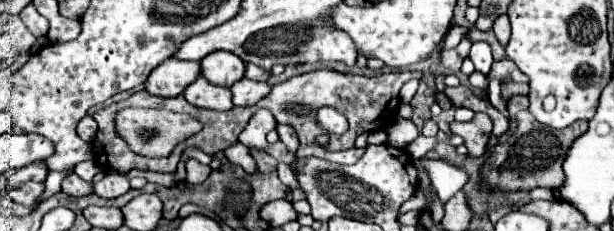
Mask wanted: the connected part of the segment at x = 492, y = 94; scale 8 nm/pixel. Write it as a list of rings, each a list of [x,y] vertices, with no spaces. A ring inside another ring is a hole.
[[[489,84],[488,90],[491,105],[497,108],[507,119],[509,119],[507,101],[501,97],[501,84]]]

